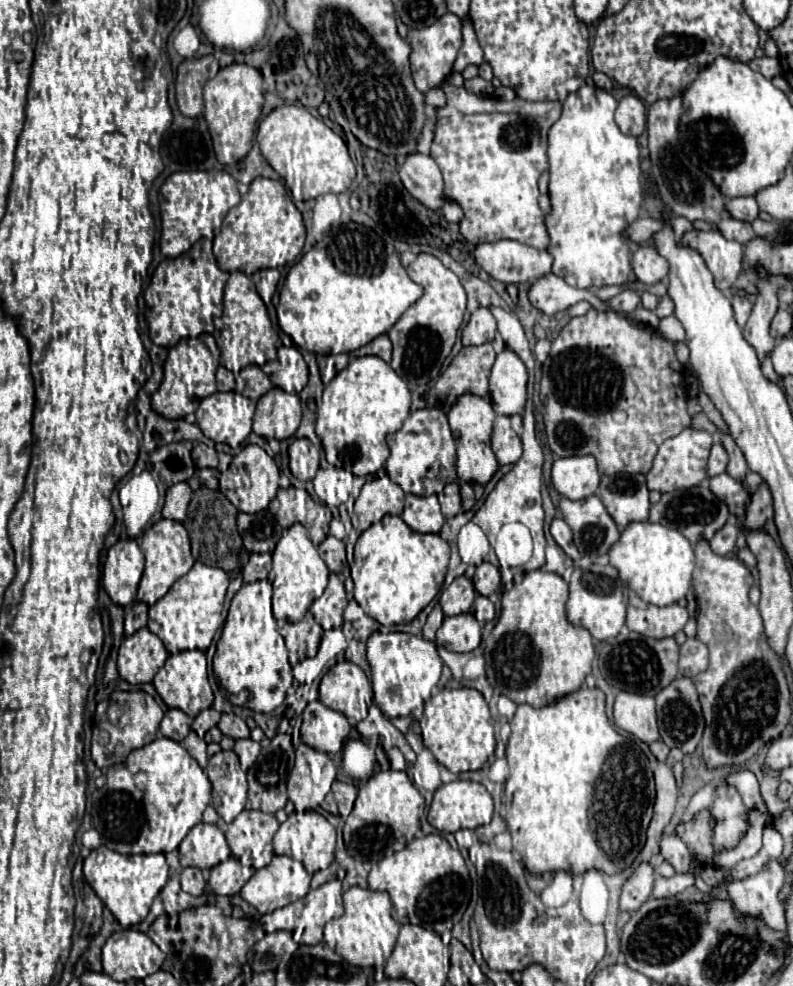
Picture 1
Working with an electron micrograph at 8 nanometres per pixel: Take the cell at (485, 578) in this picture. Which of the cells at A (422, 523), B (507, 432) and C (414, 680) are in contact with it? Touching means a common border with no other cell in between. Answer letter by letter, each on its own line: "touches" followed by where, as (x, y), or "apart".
A: apart
B: apart
C: apart

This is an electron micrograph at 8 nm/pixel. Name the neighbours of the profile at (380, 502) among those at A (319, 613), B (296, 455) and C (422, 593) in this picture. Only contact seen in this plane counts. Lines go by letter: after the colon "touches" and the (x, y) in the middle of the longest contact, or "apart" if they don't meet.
A: apart
B: apart
C: touches (380, 520)

